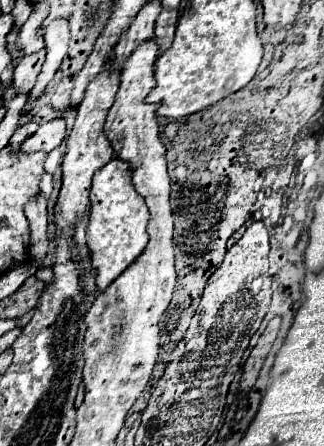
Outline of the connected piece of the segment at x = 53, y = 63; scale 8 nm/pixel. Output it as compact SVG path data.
M56 19L47 26L44 35L44 41L48 49L46 63L42 67L42 73L38 75L36 87L28 93L28 99L40 97L44 93L46 85L52 81L67 53L69 40L70 31L67 19Z

